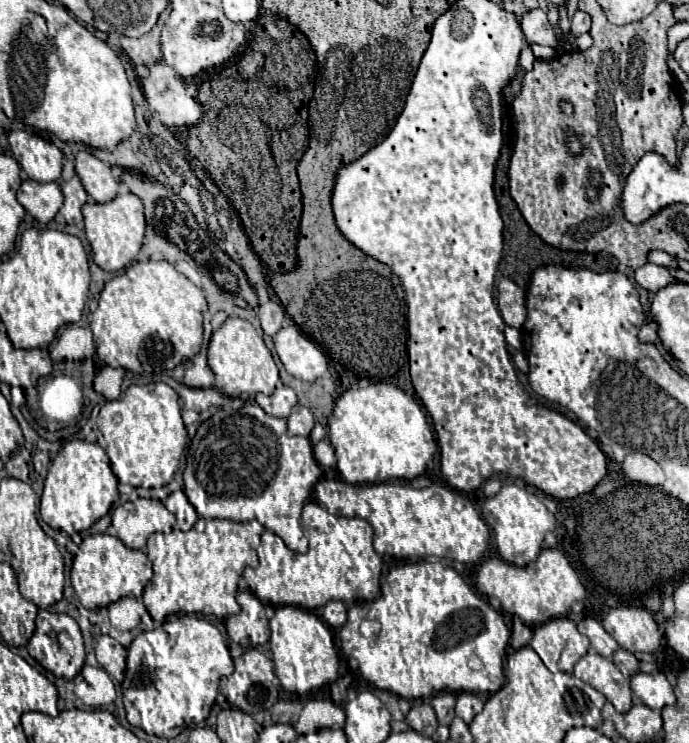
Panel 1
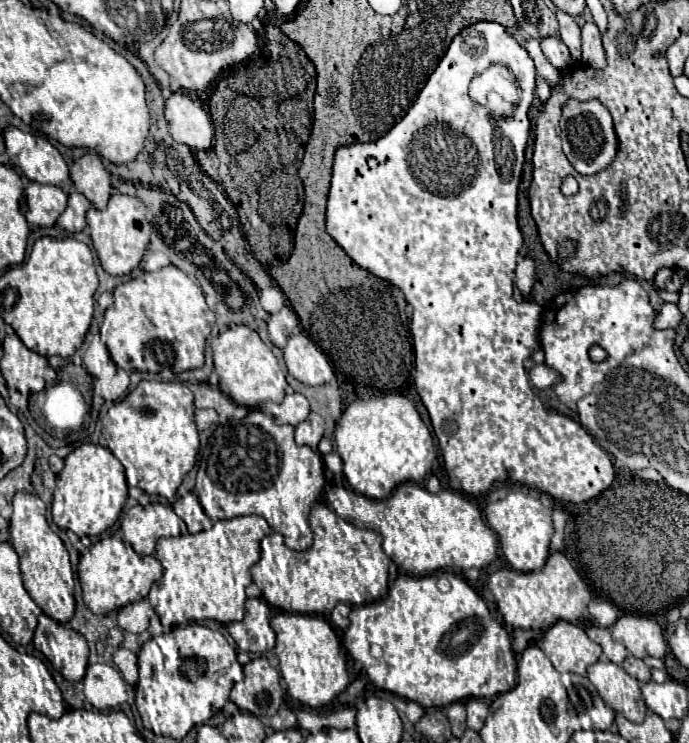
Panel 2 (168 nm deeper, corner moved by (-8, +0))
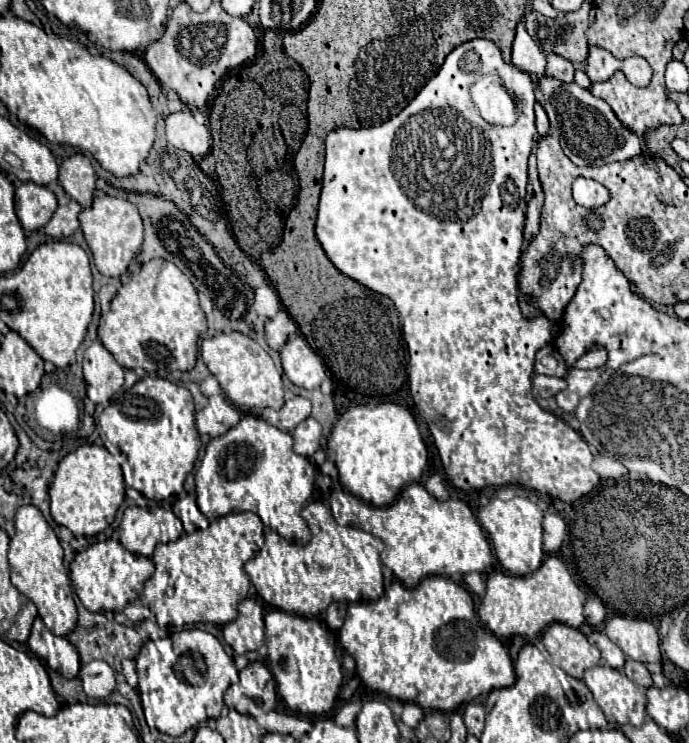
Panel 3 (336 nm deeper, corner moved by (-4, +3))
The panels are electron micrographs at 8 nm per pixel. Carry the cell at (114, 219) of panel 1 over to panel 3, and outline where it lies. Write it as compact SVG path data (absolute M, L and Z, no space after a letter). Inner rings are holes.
M96 191L92 207L82 209L80 213L80 225L98 271L106 277L120 277L128 269L130 261L138 255L142 245L144 227L142 227L142 217L138 213L138 207L126 199L110 197L102 191Z

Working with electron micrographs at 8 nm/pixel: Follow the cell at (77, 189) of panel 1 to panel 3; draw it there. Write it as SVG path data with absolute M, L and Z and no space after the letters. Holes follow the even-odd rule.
M70 201L66 205L60 205L56 209L56 213L52 215L52 219L48 221L48 225L44 227L44 233L54 237L54 239L64 239L70 237L76 229L78 229L78 213L82 211L82 207L76 201Z

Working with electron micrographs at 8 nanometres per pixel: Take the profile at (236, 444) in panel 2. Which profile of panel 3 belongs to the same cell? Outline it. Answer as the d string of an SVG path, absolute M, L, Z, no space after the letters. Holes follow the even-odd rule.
M246 415L238 425L208 443L194 475L196 503L210 521L228 513L252 511L288 543L306 545L310 529L300 513L312 495L314 477L316 467L308 457L292 449L292 435L288 431L276 429L262 417Z

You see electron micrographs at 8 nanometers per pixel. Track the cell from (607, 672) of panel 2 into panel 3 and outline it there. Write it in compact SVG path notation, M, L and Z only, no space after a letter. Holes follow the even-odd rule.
M596 665L592 669L588 669L584 673L584 683L588 685L588 689L592 691L596 703L600 705L600 709L604 711L606 719L612 721L612 723L618 723L618 725L642 725L646 721L646 693L640 685L636 685L634 681L630 681L622 671L618 669L612 669L610 665Z

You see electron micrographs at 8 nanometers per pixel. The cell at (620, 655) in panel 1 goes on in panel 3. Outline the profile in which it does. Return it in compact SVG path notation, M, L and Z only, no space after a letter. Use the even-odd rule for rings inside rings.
M626 659L626 665L624 665L624 675L630 677L636 685L640 687L652 687L652 677L648 673L648 669L640 663L640 661L634 661L634 659Z

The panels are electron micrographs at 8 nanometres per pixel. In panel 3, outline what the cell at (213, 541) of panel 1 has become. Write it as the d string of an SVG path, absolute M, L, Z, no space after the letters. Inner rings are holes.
M244 511L244 513L230 513L224 517L218 517L210 523L206 531L198 533L184 533L180 539L172 543L160 543L152 555L152 561L156 565L154 575L144 583L144 591L140 595L140 601L154 611L156 621L160 627L174 627L180 629L190 623L216 623L224 625L238 617L238 603L246 599L250 579L244 571L244 563L254 557L254 553L264 545L262 541L262 521L256 513Z

